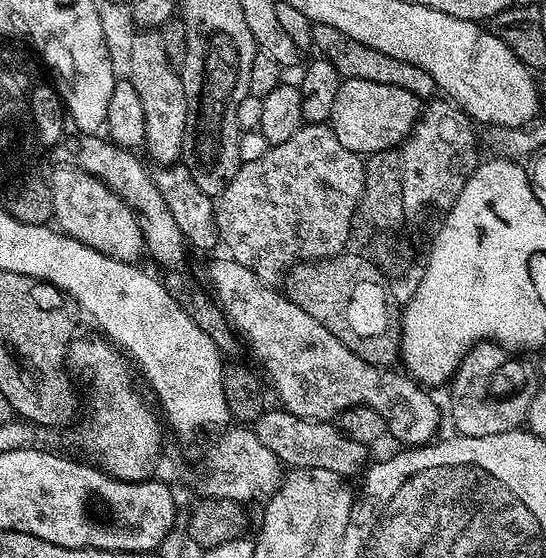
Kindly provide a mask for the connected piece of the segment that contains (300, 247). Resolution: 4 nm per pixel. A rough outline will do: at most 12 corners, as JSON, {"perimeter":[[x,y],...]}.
{"perimeter":[[328,124],[241,164],[215,197],[263,284],[349,247],[364,160]]}

